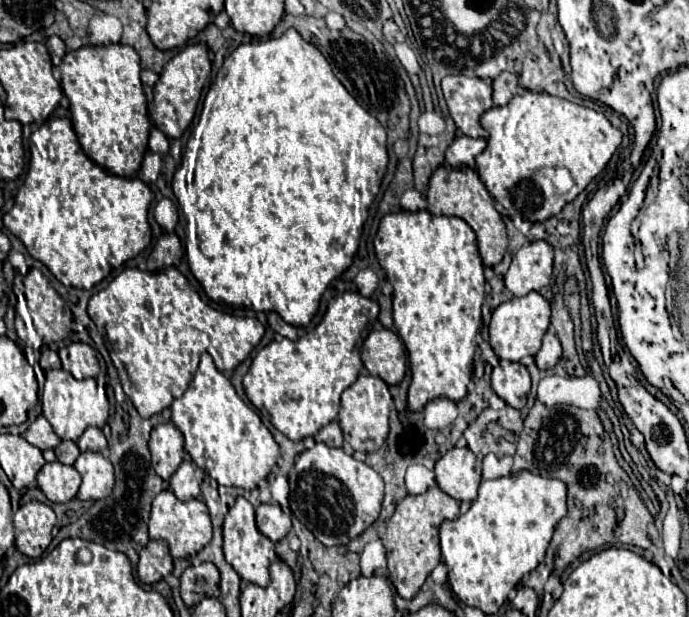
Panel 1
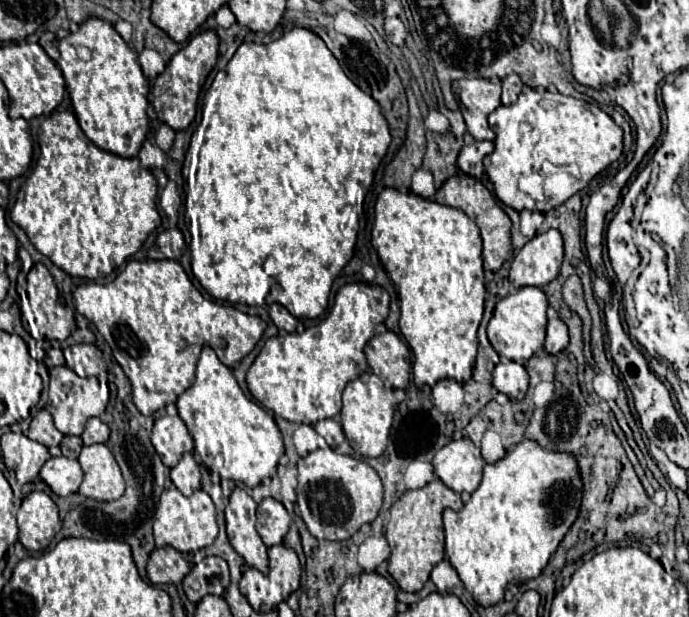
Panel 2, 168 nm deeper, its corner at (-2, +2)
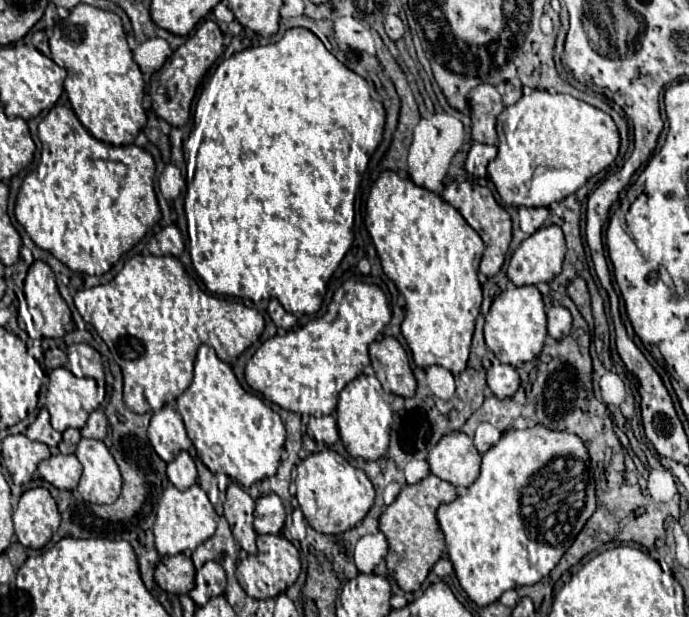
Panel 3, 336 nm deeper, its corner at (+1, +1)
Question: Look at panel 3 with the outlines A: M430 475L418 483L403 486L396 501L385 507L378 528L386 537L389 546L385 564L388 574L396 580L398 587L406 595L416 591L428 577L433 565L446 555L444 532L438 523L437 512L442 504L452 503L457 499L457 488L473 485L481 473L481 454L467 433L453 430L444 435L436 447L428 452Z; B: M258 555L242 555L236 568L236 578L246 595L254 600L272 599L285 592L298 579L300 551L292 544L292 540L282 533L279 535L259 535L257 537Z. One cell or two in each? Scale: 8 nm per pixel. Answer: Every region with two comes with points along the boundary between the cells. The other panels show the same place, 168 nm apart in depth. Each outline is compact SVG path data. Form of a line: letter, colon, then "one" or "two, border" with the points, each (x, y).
A: two, border (431, 474), (435, 474), (456, 488)
B: one

